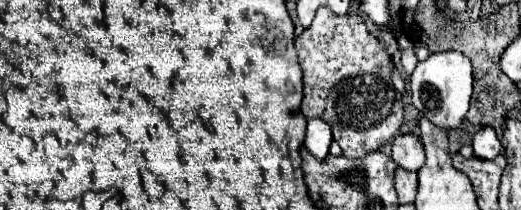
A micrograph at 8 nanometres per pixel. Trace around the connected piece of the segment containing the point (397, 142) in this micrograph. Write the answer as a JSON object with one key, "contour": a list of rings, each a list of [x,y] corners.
{"contour":[[[401,134],[393,140],[391,158],[397,166],[405,170],[417,172],[423,166],[423,148],[419,144],[419,138],[413,134]]]}

